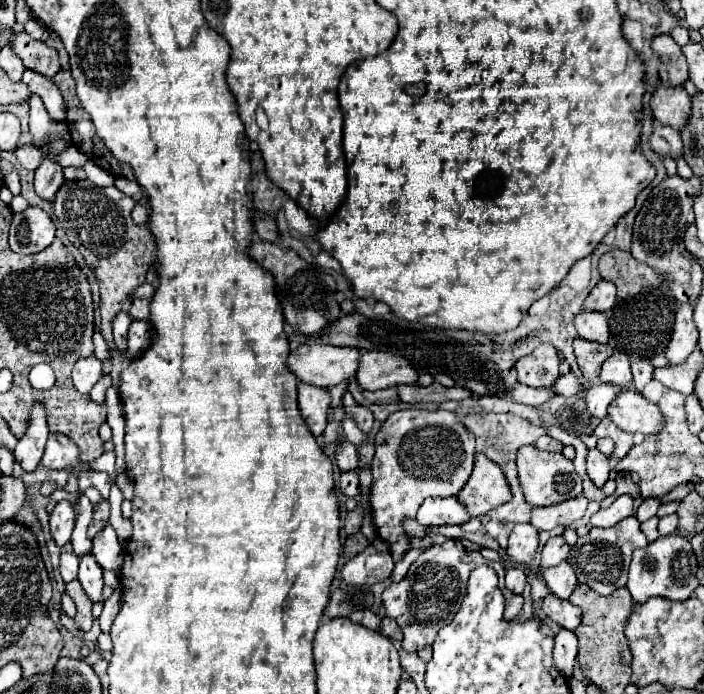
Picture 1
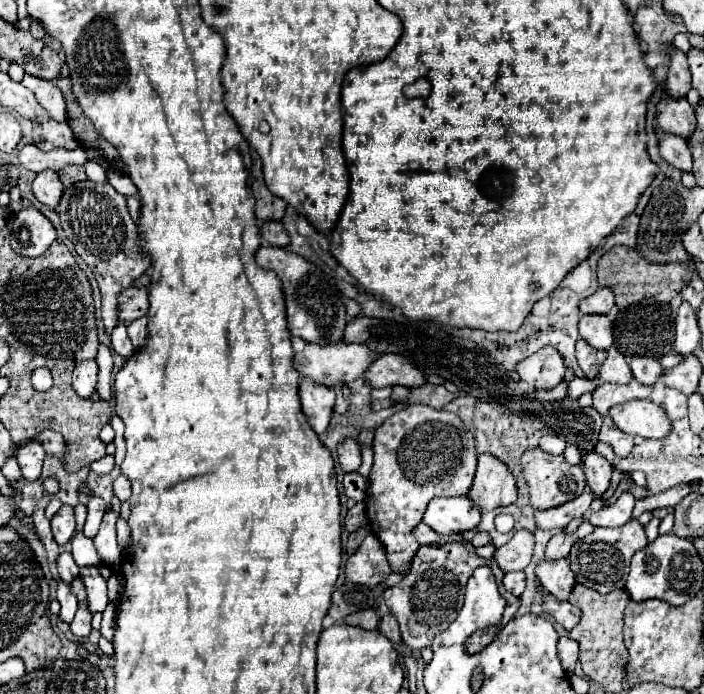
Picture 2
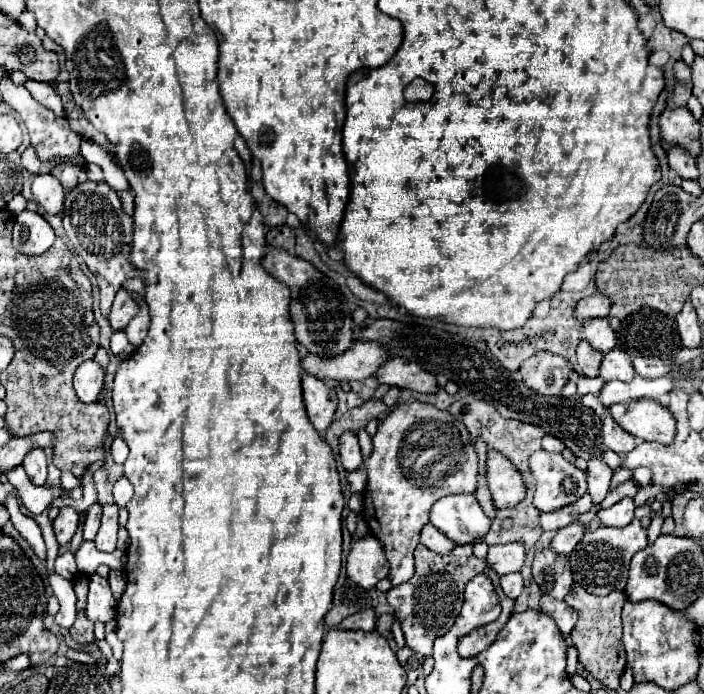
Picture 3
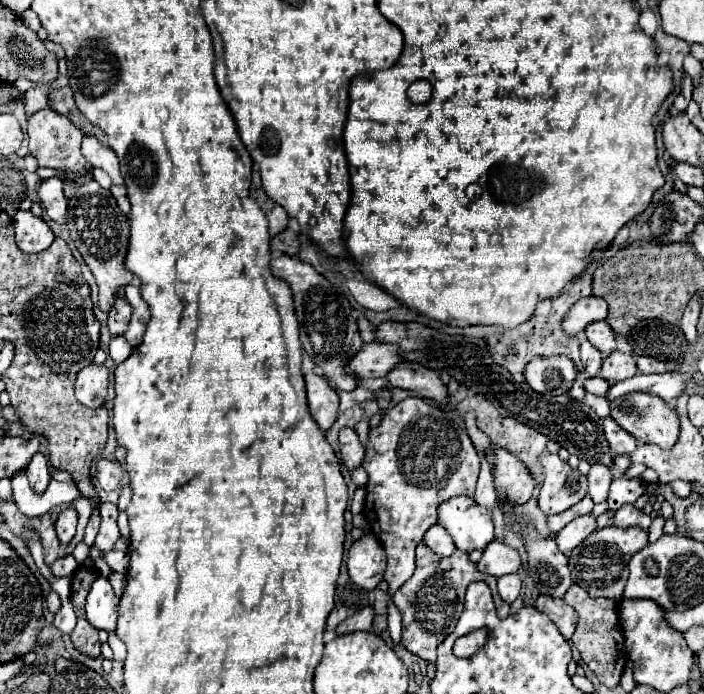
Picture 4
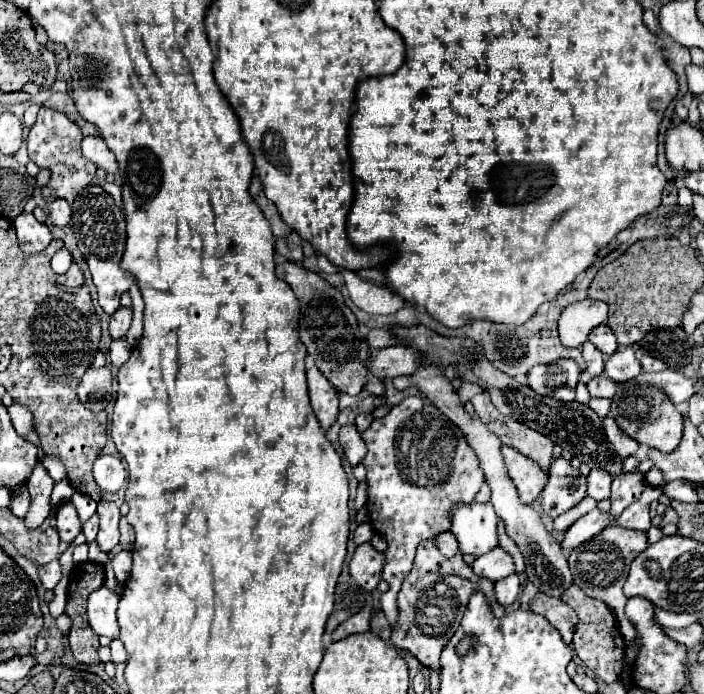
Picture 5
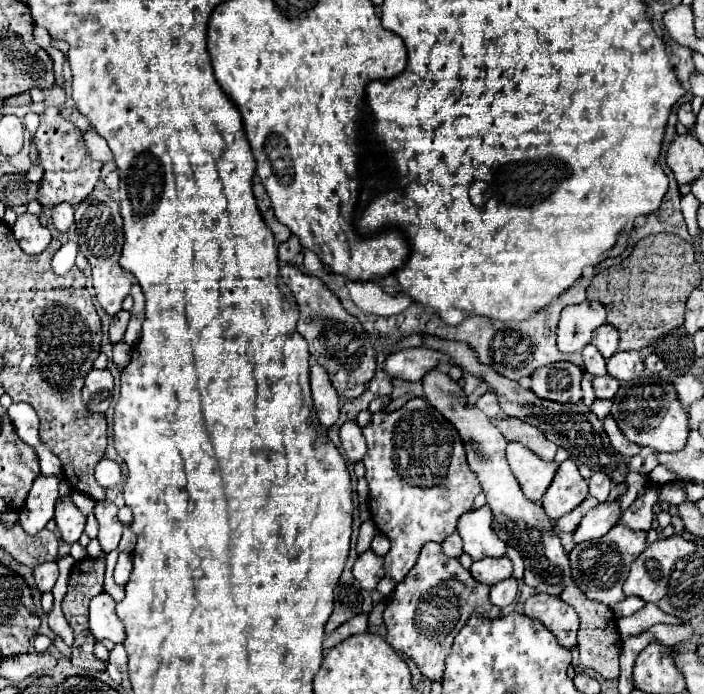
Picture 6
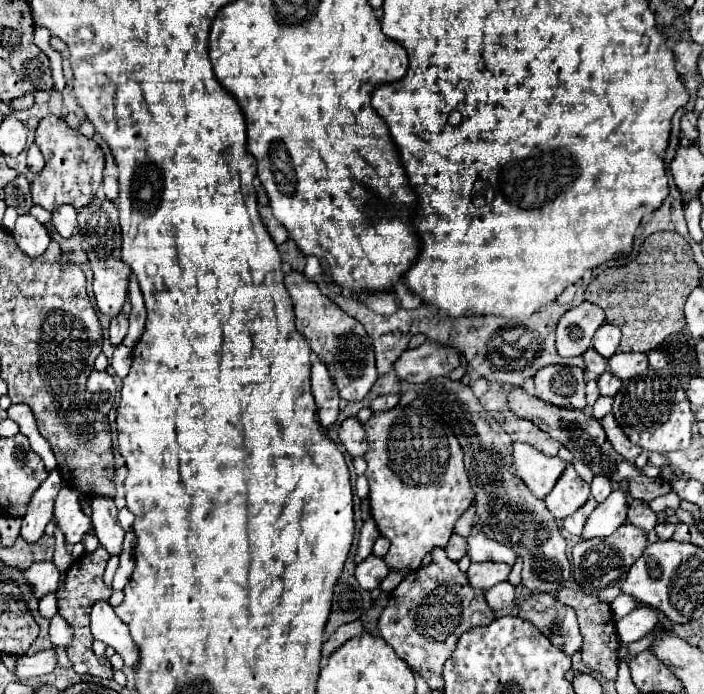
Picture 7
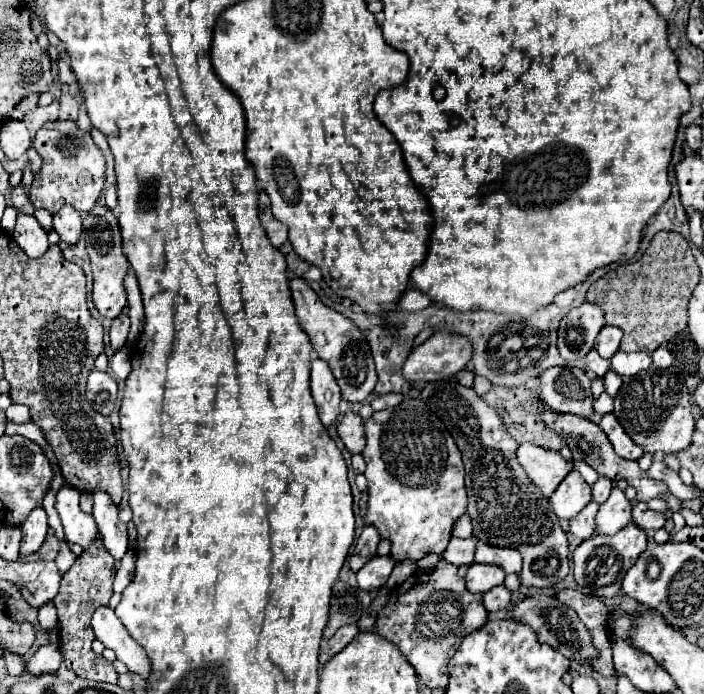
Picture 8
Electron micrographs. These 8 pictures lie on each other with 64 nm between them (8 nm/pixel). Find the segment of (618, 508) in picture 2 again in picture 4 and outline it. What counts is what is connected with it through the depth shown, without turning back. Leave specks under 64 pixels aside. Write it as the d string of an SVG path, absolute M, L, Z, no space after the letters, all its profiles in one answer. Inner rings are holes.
M632 504L622 506L612 520L614 520L616 526L622 526L622 528L638 526L638 528L642 528L642 530L648 530L648 526L650 526L650 516L644 514L642 510L638 510L638 508L632 506Z

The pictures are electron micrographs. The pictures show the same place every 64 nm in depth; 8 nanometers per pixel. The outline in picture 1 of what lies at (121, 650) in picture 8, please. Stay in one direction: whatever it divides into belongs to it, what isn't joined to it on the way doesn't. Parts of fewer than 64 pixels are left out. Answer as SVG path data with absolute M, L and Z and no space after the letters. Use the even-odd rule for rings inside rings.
M84 556L80 558L80 574L78 580L86 592L86 596L92 602L104 602L102 598L102 588L104 588L104 580L102 580L102 568L100 564L94 560L94 556Z

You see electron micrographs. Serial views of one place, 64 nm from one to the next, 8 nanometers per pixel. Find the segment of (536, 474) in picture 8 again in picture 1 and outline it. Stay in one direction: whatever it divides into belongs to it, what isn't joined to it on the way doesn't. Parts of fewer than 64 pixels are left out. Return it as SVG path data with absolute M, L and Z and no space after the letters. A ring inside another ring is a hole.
M476 454L474 472L458 498L472 516L480 516L512 500L512 490L508 488L508 480L504 480L504 472L484 454Z

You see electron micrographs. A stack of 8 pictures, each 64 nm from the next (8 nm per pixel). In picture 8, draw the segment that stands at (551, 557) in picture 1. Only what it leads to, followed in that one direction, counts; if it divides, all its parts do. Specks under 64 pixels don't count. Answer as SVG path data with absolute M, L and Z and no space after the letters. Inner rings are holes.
M614 488L610 498L598 510L596 534L616 534L630 522L632 522L632 502L620 488Z

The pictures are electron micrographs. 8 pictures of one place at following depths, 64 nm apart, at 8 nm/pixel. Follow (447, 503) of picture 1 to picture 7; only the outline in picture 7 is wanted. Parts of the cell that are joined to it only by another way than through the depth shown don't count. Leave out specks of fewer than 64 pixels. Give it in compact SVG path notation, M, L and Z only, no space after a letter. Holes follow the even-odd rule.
M478 524L472 528L472 534L468 536L468 546L470 546L468 556L470 556L472 562L488 562L488 560L492 560L492 562L504 562L508 566L514 566L514 562L518 558L516 552L512 552L512 548L502 546L502 544L494 542L494 540L488 540L480 532Z

